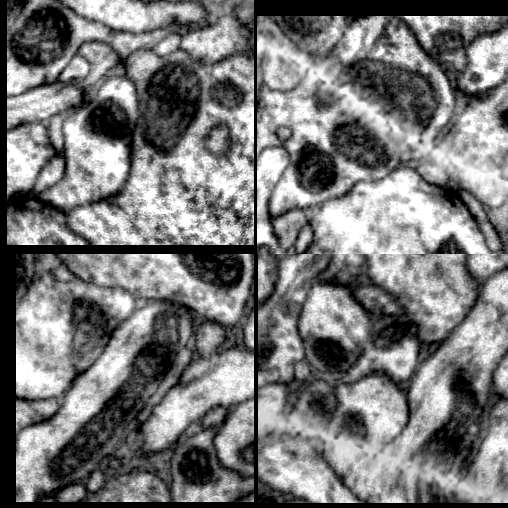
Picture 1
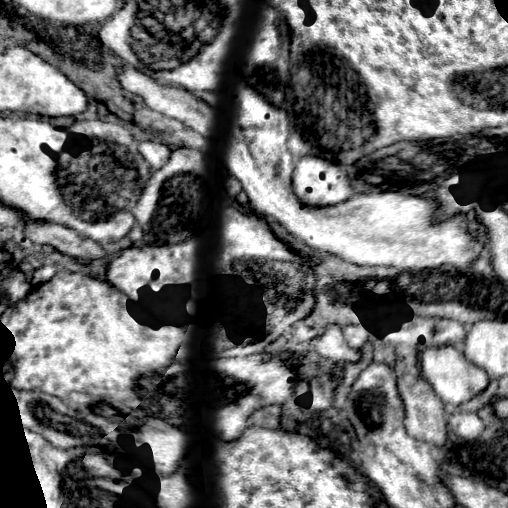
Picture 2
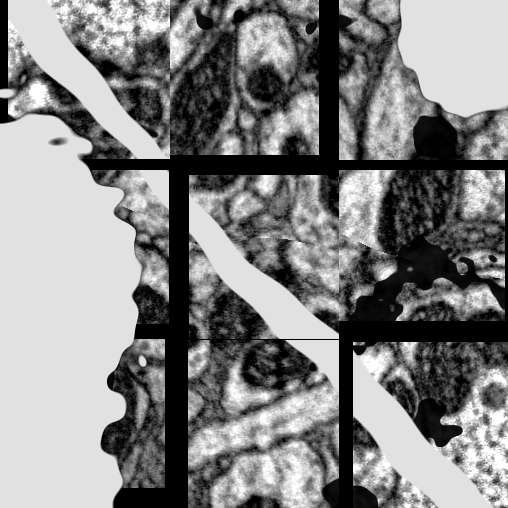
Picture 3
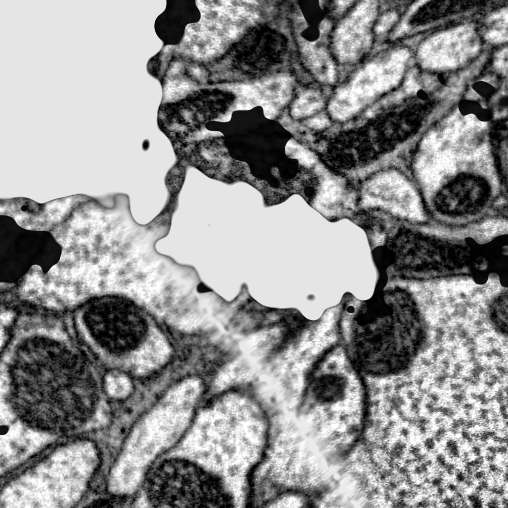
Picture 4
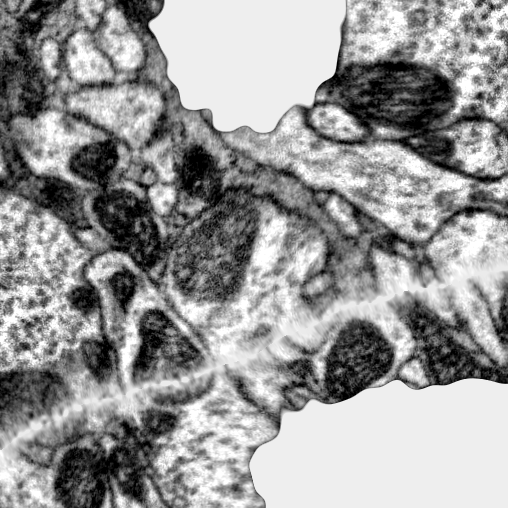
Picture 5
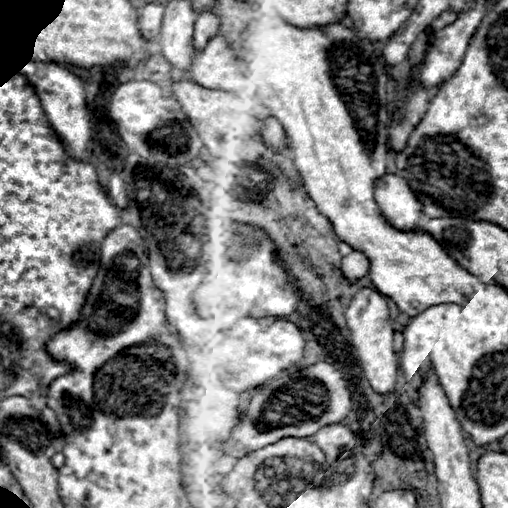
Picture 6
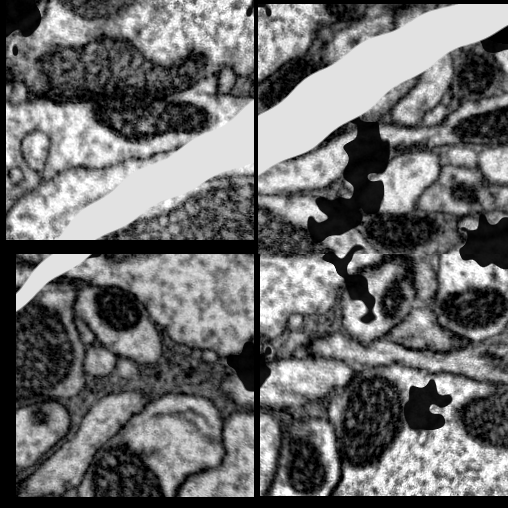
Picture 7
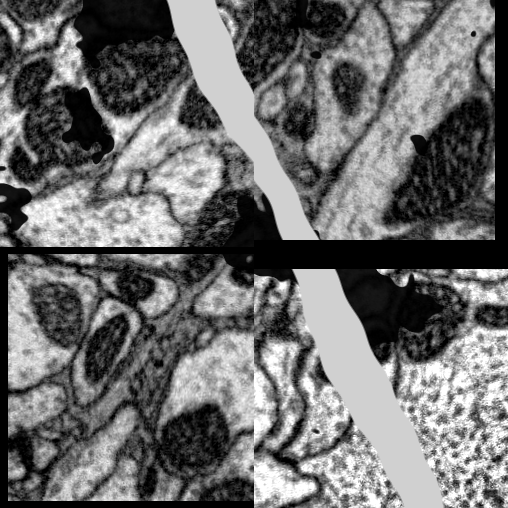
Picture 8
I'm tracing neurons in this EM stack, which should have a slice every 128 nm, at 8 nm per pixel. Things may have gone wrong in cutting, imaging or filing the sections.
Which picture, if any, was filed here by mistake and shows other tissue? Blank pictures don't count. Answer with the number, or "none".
none

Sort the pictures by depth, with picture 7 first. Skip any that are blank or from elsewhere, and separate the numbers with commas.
7, 4, 2, 5, 6, 8, 3, 1

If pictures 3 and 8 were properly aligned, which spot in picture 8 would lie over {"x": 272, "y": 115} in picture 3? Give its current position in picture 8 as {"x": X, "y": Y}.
{"x": 328, "y": 55}

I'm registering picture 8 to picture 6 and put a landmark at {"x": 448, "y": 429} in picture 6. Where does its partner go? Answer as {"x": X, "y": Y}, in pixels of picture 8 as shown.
{"x": 137, "y": 417}

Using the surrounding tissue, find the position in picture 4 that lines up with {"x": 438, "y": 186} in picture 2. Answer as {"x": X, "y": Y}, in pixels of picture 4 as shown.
{"x": 420, "y": 228}

